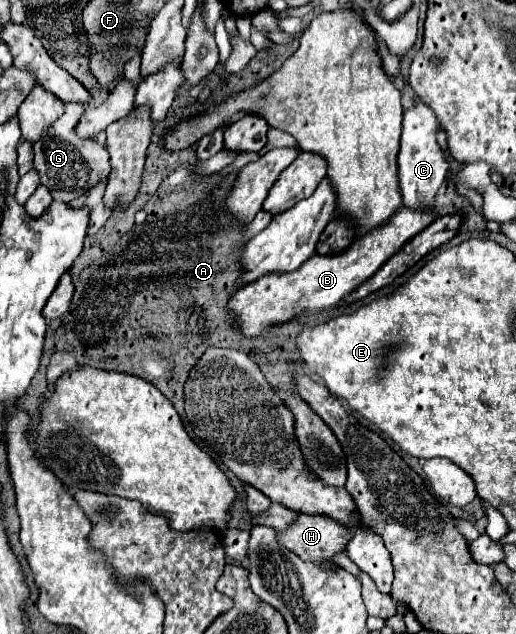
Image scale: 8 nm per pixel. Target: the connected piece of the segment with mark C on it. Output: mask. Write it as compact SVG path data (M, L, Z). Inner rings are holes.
M418 103L416 107L404 111L404 127L402 127L400 153L398 153L398 183L400 183L402 201L410 209L422 209L434 205L434 195L446 179L448 165L444 161L440 145L436 143L438 129L440 123L436 115L424 103Z

